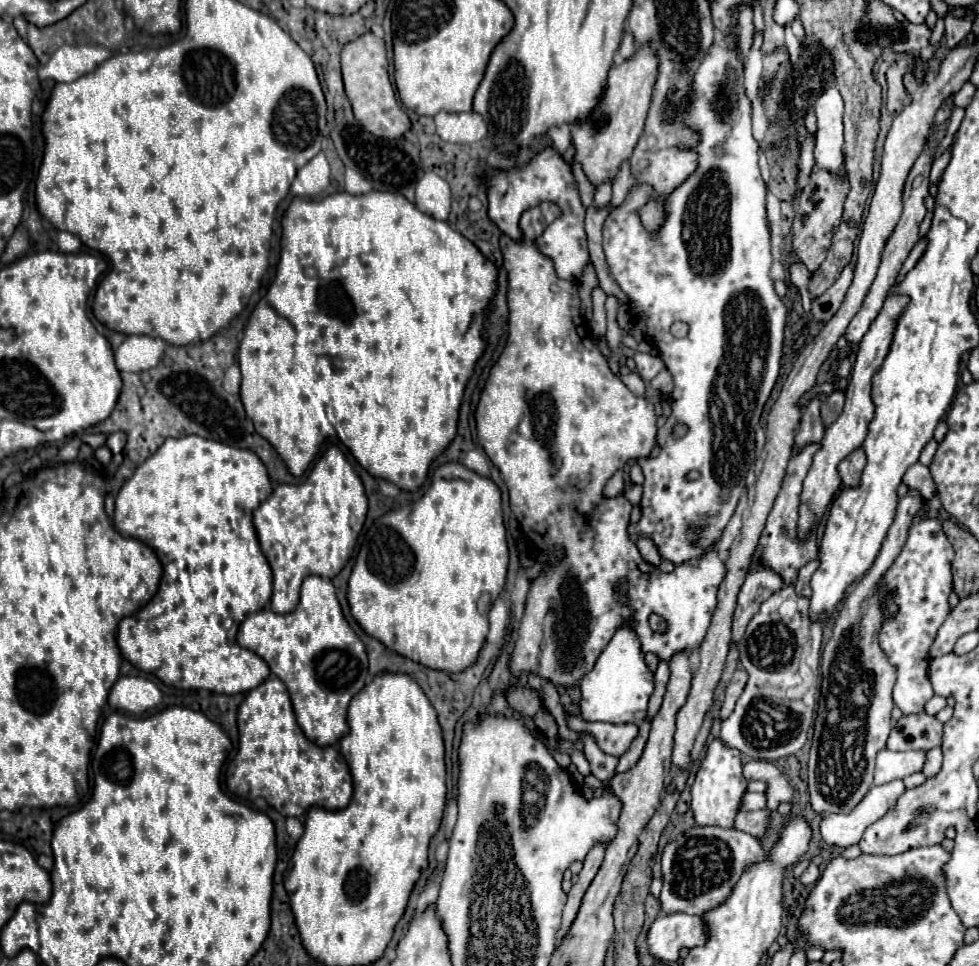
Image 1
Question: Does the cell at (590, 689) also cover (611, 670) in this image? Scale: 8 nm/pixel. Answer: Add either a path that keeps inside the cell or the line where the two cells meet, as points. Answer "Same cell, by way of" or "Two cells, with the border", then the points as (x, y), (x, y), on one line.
Same cell, by way of (600, 681)

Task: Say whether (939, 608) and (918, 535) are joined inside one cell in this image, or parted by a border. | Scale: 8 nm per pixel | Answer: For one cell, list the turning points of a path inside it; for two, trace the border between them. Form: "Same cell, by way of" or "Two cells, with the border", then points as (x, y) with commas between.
Same cell, by way of (943, 605), (938, 596), (936, 551)

